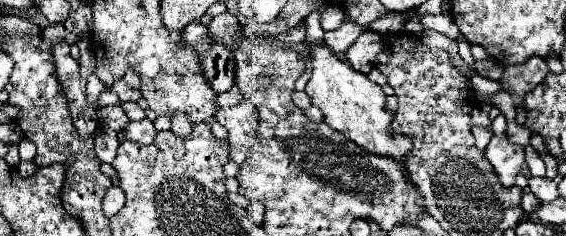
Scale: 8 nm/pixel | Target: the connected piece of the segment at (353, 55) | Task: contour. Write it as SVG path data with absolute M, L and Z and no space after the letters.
M363 32L353 44L351 48L343 54L343 58L351 64L351 68L369 74L371 68L375 66L375 58L379 54L379 50L383 48L381 44L381 36L377 32Z

